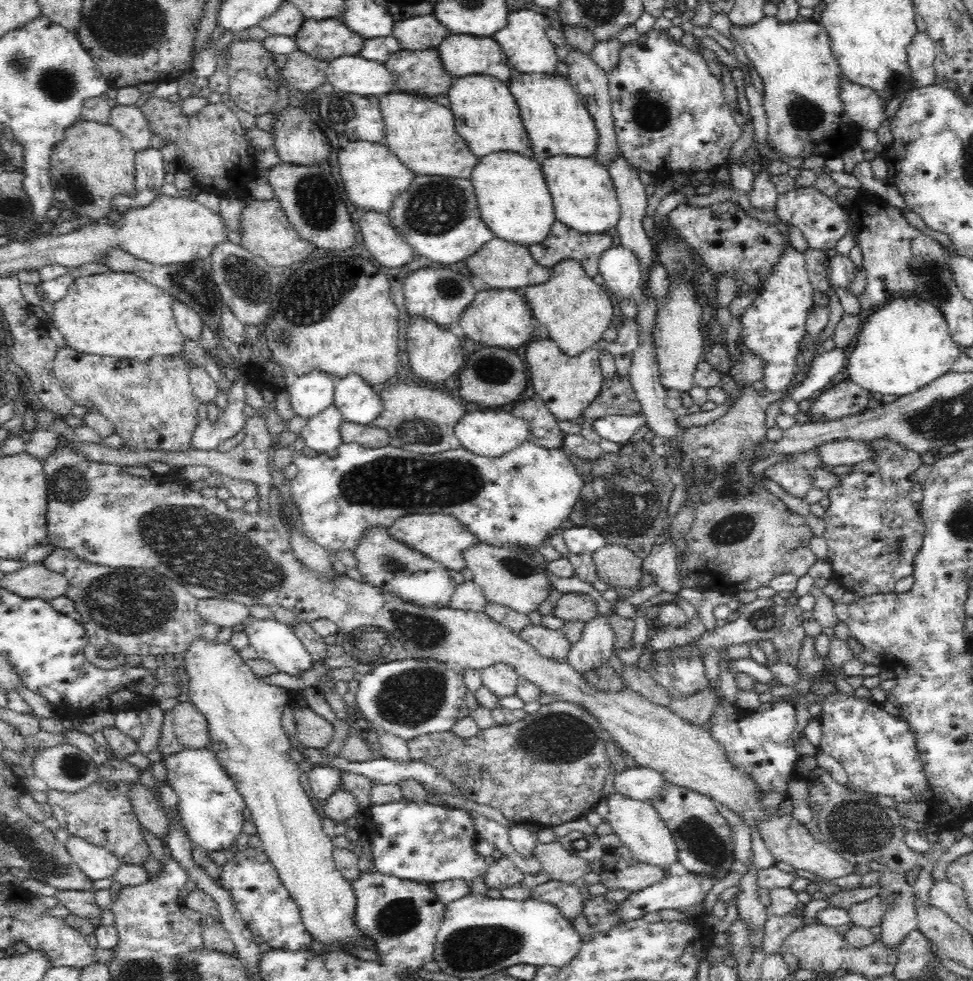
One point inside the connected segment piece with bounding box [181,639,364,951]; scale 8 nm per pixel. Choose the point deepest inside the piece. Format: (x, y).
(243, 714)

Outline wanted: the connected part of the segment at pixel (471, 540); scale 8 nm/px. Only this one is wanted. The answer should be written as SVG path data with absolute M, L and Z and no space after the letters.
M412 513L401 516L388 527L388 533L425 557L458 571L466 568L466 561L462 557L464 550L479 543L476 535L466 530L458 519L446 513Z

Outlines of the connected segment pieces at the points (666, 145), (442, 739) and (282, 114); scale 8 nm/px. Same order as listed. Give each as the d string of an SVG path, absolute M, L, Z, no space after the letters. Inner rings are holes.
M652 27L649 31L639 35L640 37L638 37L635 42L622 45L619 48L619 57L617 58L616 66L607 76L609 93L612 99L611 113L614 119L613 125L616 131L616 140L620 152L622 152L630 163L634 164L636 171L650 172L654 177L662 176L662 178L666 178L669 174L674 174L674 172L684 172L684 174L690 176L699 170L716 171L720 166L727 163L728 154L730 154L734 142L736 142L740 134L742 134L742 128L734 121L734 117L732 117L733 110L728 107L729 105L726 102L726 98L724 94L722 94L722 82L716 79L714 75L711 75L710 68L708 68L704 56L699 53L694 53L680 43L676 43L676 41L670 38L668 31L656 30L656 28Z
M568 701L546 704L526 718L508 726L494 725L472 738L460 738L451 731L423 735L407 742L411 758L434 766L456 783L466 800L497 808L510 823L553 828L584 818L602 799L604 779L609 774L607 735L600 722L587 710Z
M288 106L274 116L275 122L268 132L273 135L273 144L280 162L306 166L325 165L328 156L332 154L332 147L318 126L319 123L312 121L304 106Z

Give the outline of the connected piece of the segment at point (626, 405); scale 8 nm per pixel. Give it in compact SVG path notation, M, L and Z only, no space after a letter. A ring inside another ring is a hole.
M616 373L613 378L604 379L600 394L580 416L584 420L594 422L608 415L640 414L641 410L630 378L620 377Z

